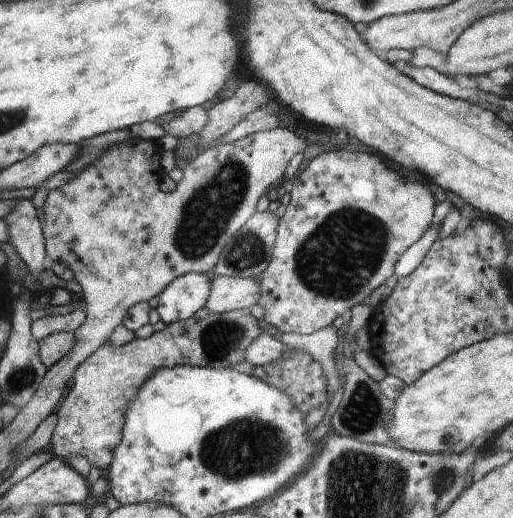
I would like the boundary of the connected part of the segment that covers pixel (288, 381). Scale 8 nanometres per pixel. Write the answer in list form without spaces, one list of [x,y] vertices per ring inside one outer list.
[[[294,349],[286,351],[282,355],[282,359],[276,363],[255,366],[251,375],[262,379],[264,383],[270,383],[272,386],[282,389],[286,395],[292,395],[292,403],[296,403],[296,409],[306,416],[312,409],[318,409],[318,407],[326,405],[326,401],[328,401],[326,399],[328,397],[328,383],[326,383],[324,369],[318,361],[314,361],[310,352]]]

